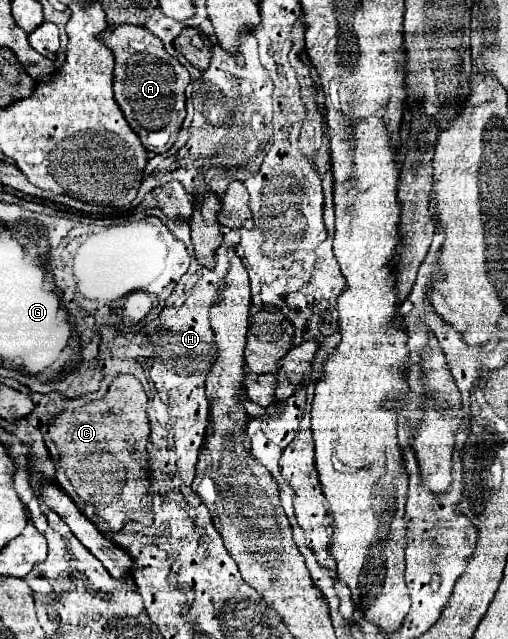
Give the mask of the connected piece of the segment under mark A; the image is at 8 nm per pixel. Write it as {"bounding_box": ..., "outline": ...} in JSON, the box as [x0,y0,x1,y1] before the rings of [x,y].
{"bounding_box":[98,25,190,153],"outline":[[[110,25],[110,29],[102,31],[98,37],[102,37],[114,53],[114,99],[128,125],[140,137],[144,149],[152,153],[166,153],[174,145],[176,133],[186,117],[184,89],[190,83],[186,67],[164,51],[164,45],[156,35],[138,25]]]}

